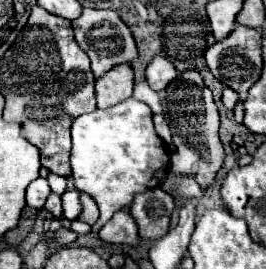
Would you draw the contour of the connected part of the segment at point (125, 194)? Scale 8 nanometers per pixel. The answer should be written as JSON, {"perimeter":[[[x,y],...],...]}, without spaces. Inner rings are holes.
{"perimeter":[[[127,98],[115,106],[109,106],[105,110],[93,110],[89,114],[81,114],[71,124],[72,148],[70,153],[71,176],[75,182],[75,188],[81,192],[87,192],[99,206],[99,220],[91,227],[92,232],[98,233],[99,228],[121,208],[127,208],[135,194],[159,186],[159,182],[167,176],[169,170],[169,152],[165,148],[165,142],[155,134],[151,110],[147,104]]]}

